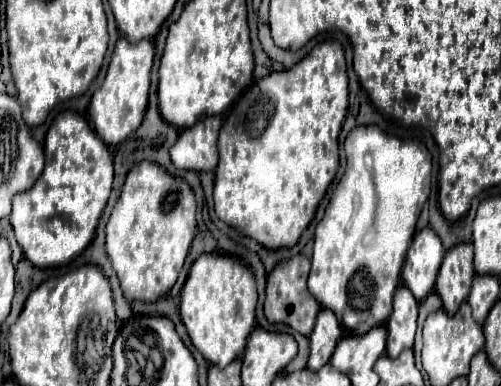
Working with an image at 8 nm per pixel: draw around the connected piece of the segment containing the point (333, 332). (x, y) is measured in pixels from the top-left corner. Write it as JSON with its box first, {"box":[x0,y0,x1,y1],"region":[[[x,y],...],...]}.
{"box":[308,308,342,370],"region":[[[322,308],[310,334],[310,360],[308,360],[310,370],[320,370],[324,364],[330,362],[340,336],[342,326],[338,316],[332,310]]]}

